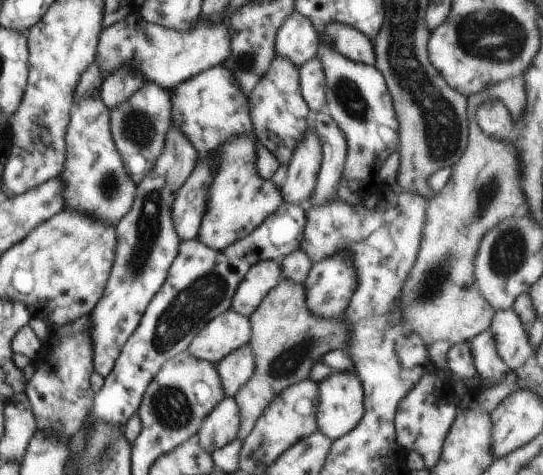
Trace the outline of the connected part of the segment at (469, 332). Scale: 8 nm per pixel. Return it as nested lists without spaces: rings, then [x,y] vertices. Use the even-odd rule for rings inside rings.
[[[513,77],[498,82],[488,89],[468,96],[467,148],[459,162],[451,166],[452,173],[449,182],[426,204],[426,221],[417,260],[402,288],[402,297],[398,307],[402,316],[401,320],[406,322],[411,332],[417,333],[422,338],[427,347],[439,341],[449,341],[451,345],[470,341],[475,335],[490,328],[496,310],[482,296],[474,281],[477,251],[485,233],[502,220],[513,217],[517,208],[525,202],[525,194],[519,184],[521,178],[519,178],[519,164],[517,164],[515,148],[503,144],[499,139],[491,138],[478,125],[477,109],[489,99],[499,99],[510,105],[512,117],[518,119],[524,113],[527,100],[524,77]]]

